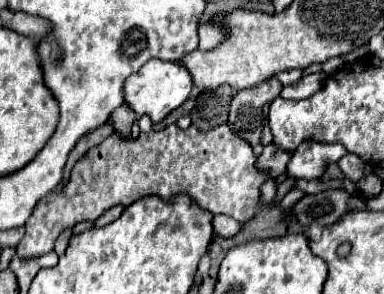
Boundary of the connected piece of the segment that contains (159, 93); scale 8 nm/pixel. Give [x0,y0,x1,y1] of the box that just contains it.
[125,58,193,122]

